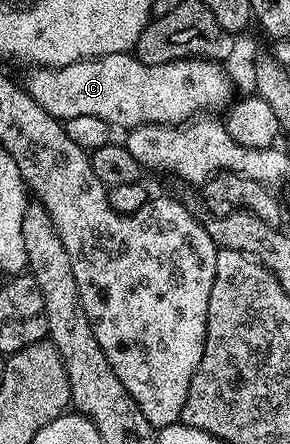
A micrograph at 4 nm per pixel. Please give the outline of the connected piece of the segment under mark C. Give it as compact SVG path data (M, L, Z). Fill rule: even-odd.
M113 53L59 69L27 68L24 88L48 115L63 123L76 119L76 115L96 115L112 127L180 125L207 111L222 111L229 106L230 81L222 68L219 62L201 59L149 65L130 53Z

